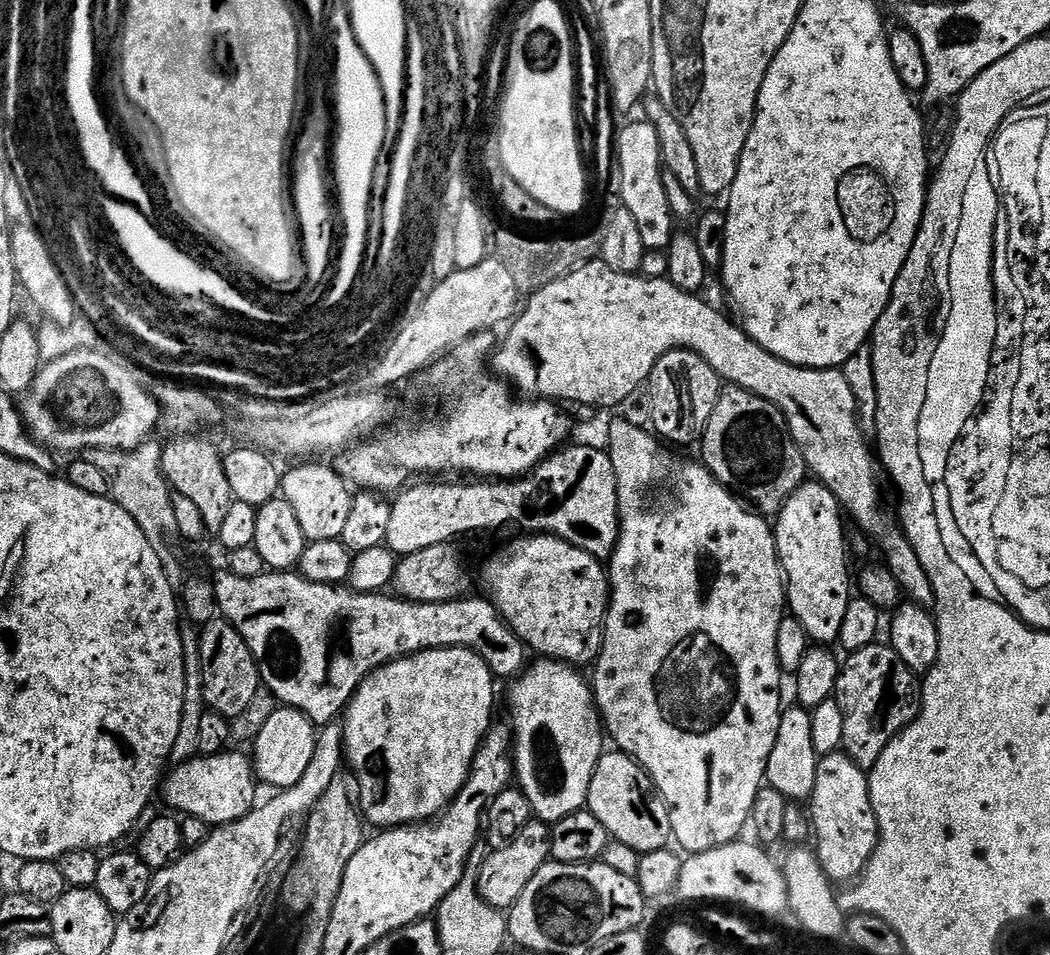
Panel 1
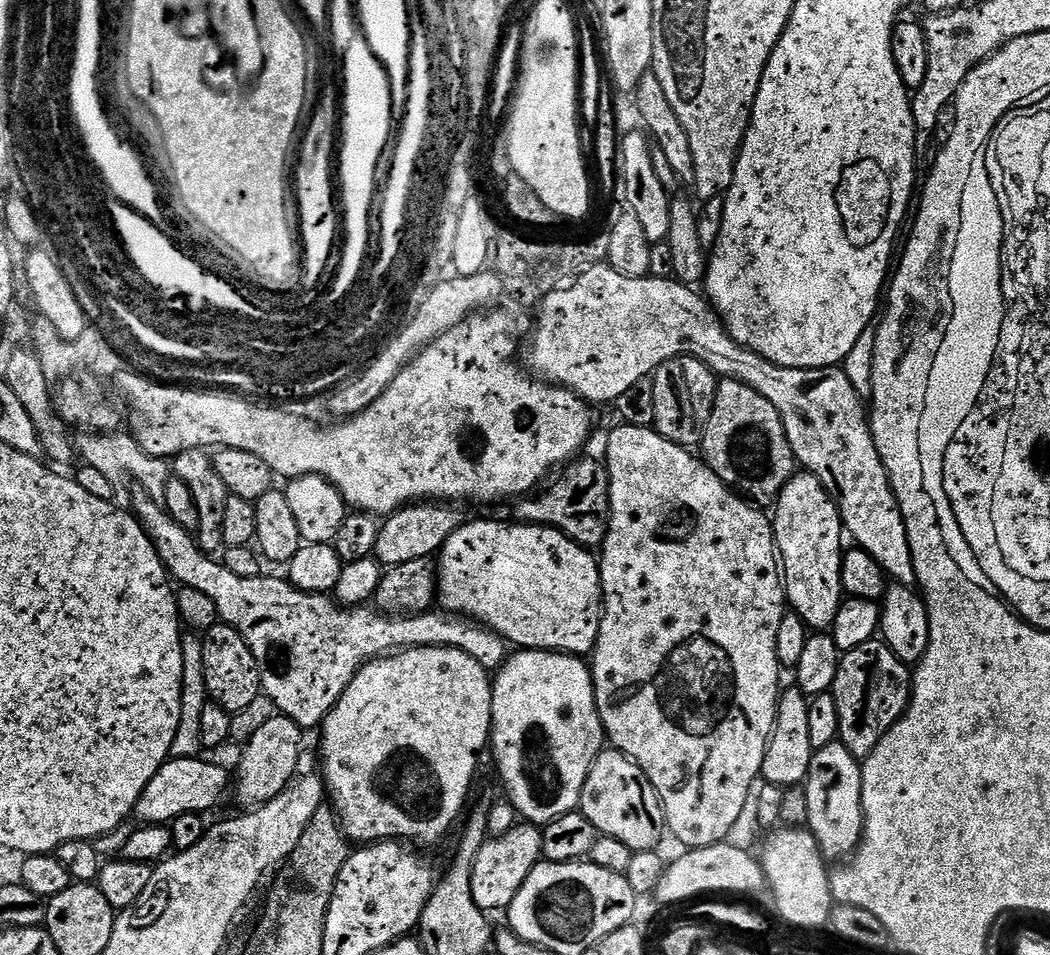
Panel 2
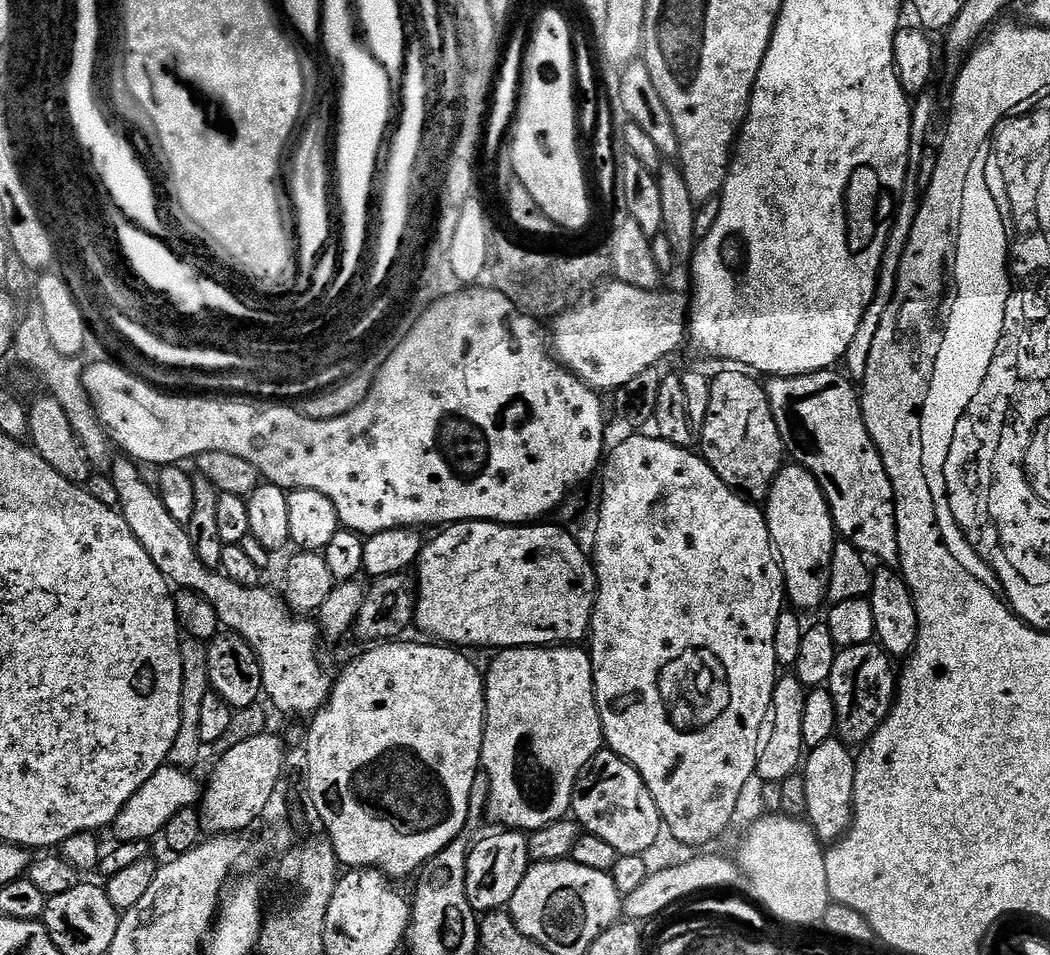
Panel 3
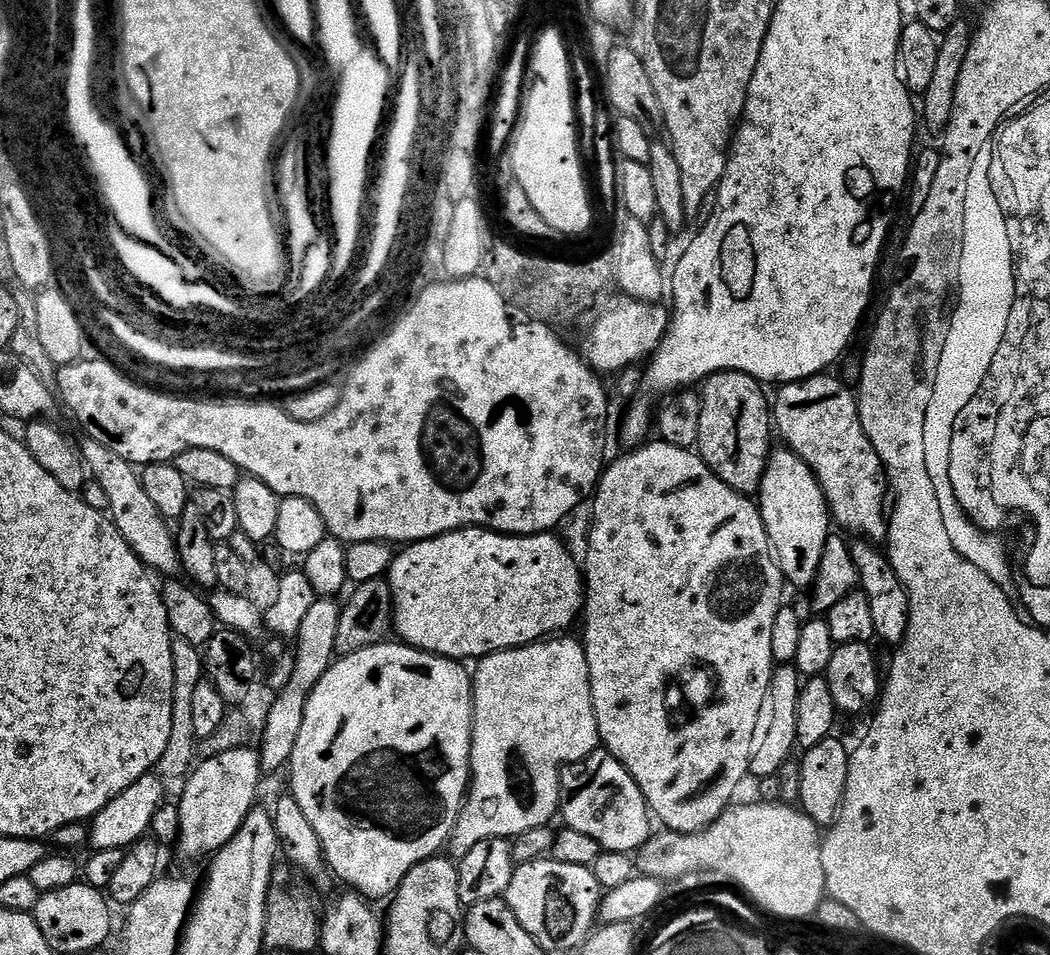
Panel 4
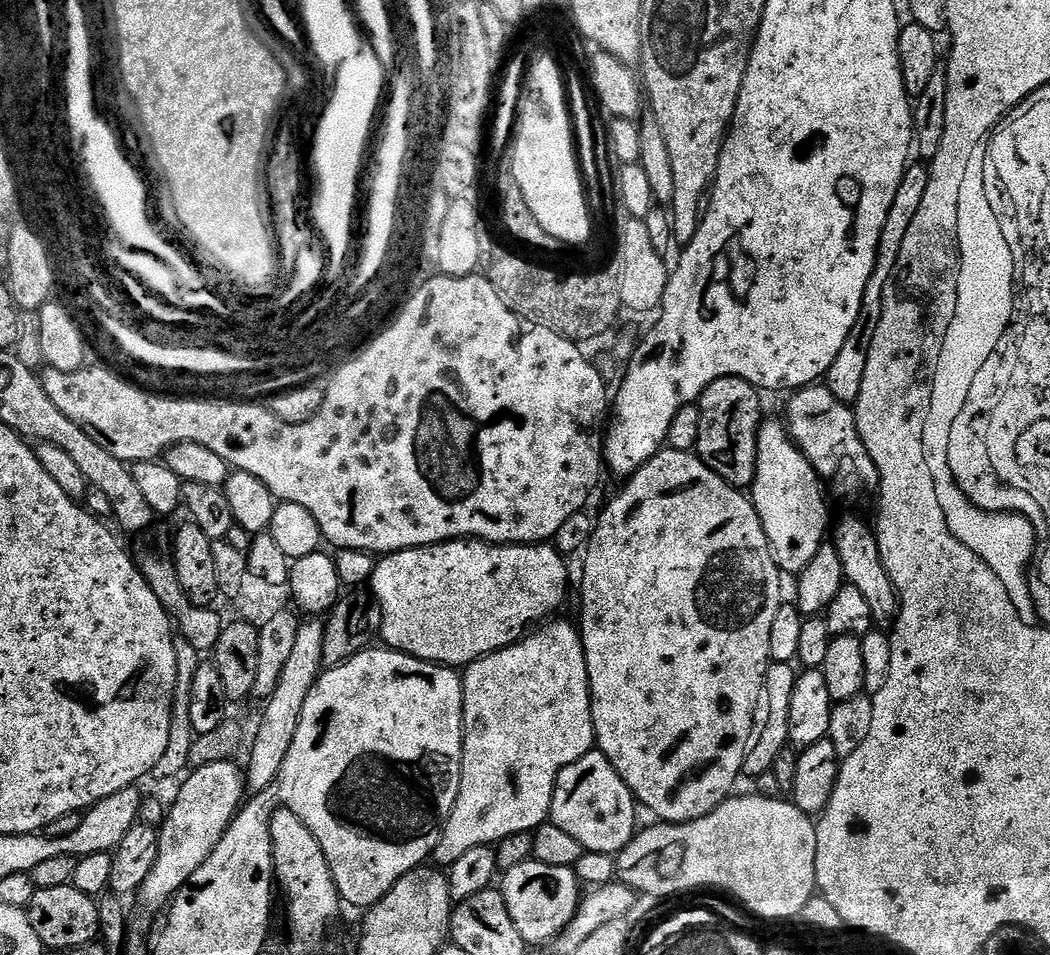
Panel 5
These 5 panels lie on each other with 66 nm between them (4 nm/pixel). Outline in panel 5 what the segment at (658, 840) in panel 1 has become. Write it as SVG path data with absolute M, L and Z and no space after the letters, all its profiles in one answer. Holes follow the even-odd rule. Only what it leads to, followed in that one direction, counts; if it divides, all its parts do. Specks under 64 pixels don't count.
M587 752L580 760L561 770L552 799L551 823L576 838L587 853L600 852L615 857L638 833L638 801L622 774L606 759L603 752Z

